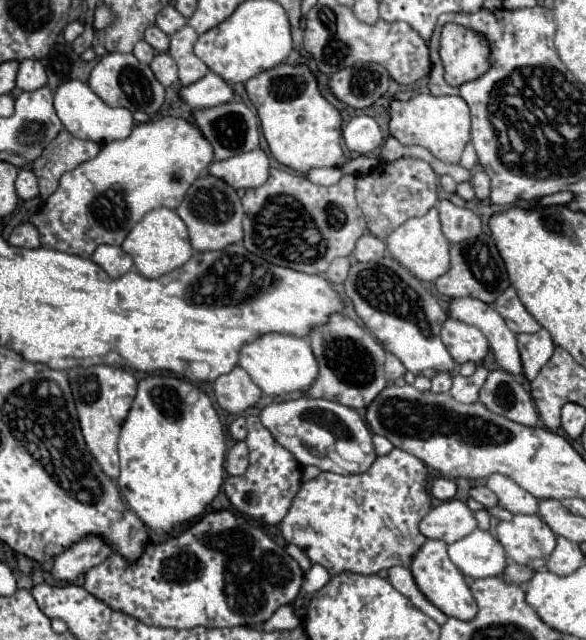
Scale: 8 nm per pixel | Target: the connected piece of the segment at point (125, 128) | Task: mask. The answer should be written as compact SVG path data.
M71 79L71 81L61 83L55 91L53 103L55 103L55 111L61 119L61 123L77 139L89 139L99 145L105 145L113 139L125 139L133 129L133 113L129 109L109 107L91 91L91 87L87 83L79 81L79 79Z

